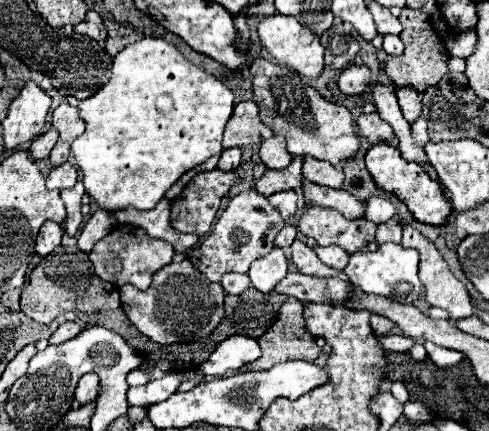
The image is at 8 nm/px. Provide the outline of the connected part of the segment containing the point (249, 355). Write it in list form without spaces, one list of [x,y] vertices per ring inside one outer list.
[[[232,335],[214,349],[210,359],[204,361],[198,371],[204,377],[220,377],[230,371],[242,369],[244,365],[256,361],[260,355],[262,351],[256,339],[244,335]]]

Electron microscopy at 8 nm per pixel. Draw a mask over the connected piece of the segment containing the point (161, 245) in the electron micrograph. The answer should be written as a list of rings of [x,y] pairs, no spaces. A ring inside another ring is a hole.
[[[116,225],[116,229],[112,229],[112,233],[108,233],[108,237],[98,241],[90,251],[90,261],[94,263],[94,271],[100,275],[100,279],[116,287],[130,283],[140,291],[150,287],[152,275],[158,269],[172,263],[172,257],[174,257],[174,249],[172,245],[168,245],[168,241],[152,239],[148,237],[148,233],[144,233],[144,229],[132,225]]]

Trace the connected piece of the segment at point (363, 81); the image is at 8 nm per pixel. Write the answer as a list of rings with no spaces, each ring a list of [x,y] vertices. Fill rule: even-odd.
[[[350,65],[342,71],[338,87],[346,95],[362,95],[370,89],[370,69],[366,65]]]

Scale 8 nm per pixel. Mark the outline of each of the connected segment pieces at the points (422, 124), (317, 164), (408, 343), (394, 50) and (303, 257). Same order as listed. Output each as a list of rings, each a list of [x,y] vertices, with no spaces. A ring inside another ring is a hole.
[[[420,116],[413,124],[412,124],[412,134],[416,141],[416,144],[419,147],[424,147],[426,143],[429,142],[428,135],[428,125],[426,118],[424,116]]]
[[[304,157],[302,173],[304,173],[304,179],[318,183],[318,185],[326,185],[330,189],[340,189],[342,181],[344,181],[342,169],[336,169],[336,167],[328,165],[326,161],[318,161],[314,157]]]
[[[382,335],[380,345],[386,351],[408,351],[414,345],[414,339],[406,337],[406,335]]]
[[[384,35],[384,51],[388,55],[400,55],[404,53],[404,43],[398,35]]]
[[[298,239],[292,243],[292,261],[300,273],[306,273],[312,277],[336,277],[338,275],[336,269],[332,271],[328,265],[324,265],[318,259],[318,255],[314,253],[312,247],[308,247],[306,243],[302,243]]]

